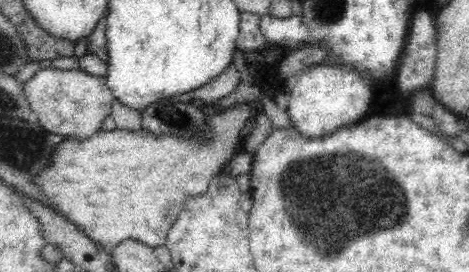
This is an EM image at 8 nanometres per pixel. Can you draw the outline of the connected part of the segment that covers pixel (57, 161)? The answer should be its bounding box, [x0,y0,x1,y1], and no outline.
[32,102,250,253]

